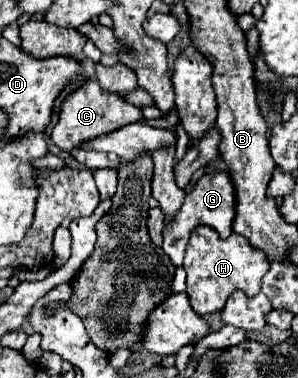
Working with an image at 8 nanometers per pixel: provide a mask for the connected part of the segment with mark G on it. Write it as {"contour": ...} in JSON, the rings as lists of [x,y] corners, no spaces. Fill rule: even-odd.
{"contour":[[[212,170],[206,172],[192,188],[190,194],[186,194],[186,200],[182,204],[182,208],[178,210],[178,216],[174,218],[174,224],[164,226],[164,244],[162,250],[170,256],[170,260],[174,262],[174,266],[180,266],[184,260],[184,250],[186,244],[190,240],[190,232],[200,226],[206,224],[210,228],[214,228],[222,238],[228,238],[232,234],[232,220],[236,216],[236,188],[232,184],[230,172],[228,170]]]}

